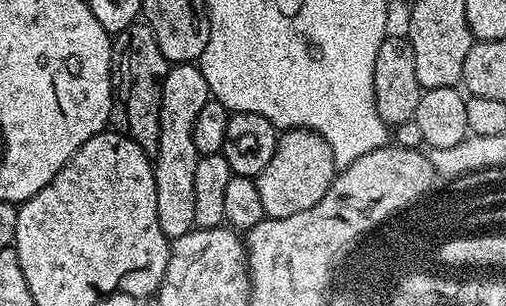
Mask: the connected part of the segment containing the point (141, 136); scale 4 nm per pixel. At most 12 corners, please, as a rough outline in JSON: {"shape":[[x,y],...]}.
{"shape":[[110,48],[113,130],[158,153],[164,63]]}

